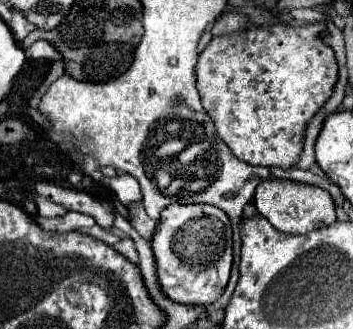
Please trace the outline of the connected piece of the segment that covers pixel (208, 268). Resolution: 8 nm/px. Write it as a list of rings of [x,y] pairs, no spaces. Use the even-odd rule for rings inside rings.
[[[172,204],[162,210],[162,218],[152,236],[152,250],[158,264],[158,280],[166,296],[180,304],[208,306],[224,292],[232,268],[232,226],[224,210],[210,204]]]

